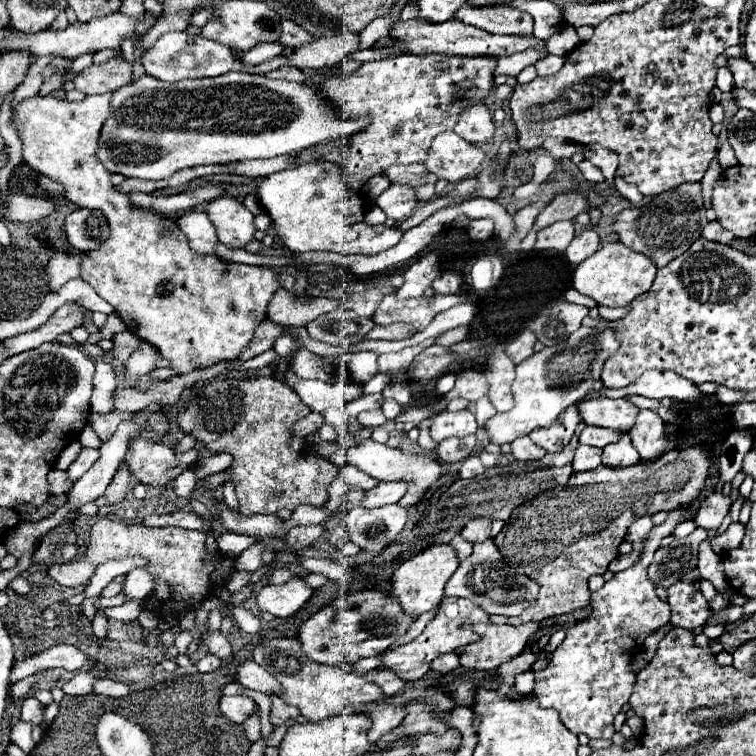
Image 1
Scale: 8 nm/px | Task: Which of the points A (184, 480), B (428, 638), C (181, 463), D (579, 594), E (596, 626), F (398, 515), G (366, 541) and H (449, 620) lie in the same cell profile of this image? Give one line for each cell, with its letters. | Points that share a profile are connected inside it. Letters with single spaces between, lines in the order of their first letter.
A
B H
C
D
E
F G

